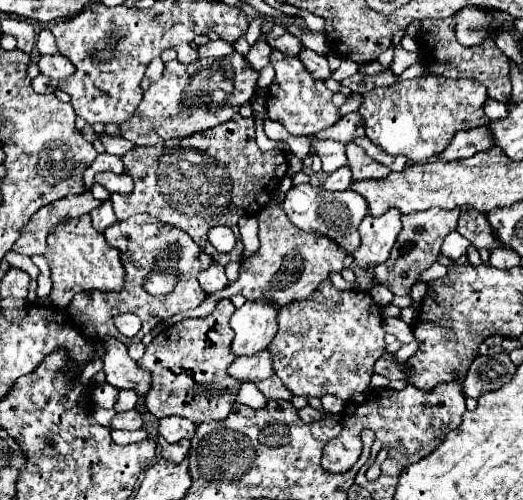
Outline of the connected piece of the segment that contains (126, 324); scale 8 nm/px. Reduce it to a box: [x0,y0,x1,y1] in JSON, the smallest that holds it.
[117,314,141,338]

